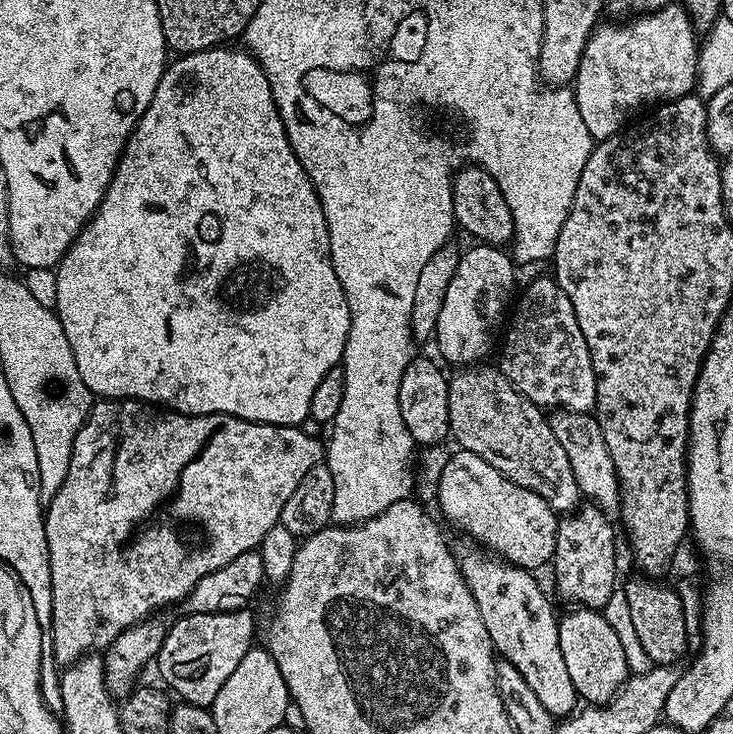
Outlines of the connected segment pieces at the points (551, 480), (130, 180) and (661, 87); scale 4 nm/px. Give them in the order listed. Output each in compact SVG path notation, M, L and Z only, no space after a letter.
M468 366L448 382L448 401L450 402L450 432L461 449L478 454L494 470L498 470L510 482L522 486L526 490L534 490L558 514L576 511L581 503L580 487L574 482L574 470L570 470L570 458L566 458L566 450L562 450L562 442L554 438L554 430L550 430L545 409L525 398L519 390L506 378L499 367Z
M217 46L201 52L189 52L176 58L173 64L171 61L165 67L162 78L158 82L158 90L154 90L154 98L150 98L150 106L146 106L142 118L136 123L136 129L129 134L128 141L124 144L124 151L120 153L120 161L116 163L116 172L112 176L110 186L104 191L102 202L96 207L96 215L78 233L76 241L69 246L68 253L60 259L60 263L54 269L57 276L57 302L54 311L62 322L62 330L66 330L66 342L70 342L74 362L78 362L78 374L82 374L82 382L93 397L110 400L143 400L145 404L167 406L171 411L183 412L186 416L205 416L217 412L259 424L300 426L309 416L310 398L314 398L314 389L317 388L318 382L322 382L322 378L326 378L326 374L330 374L330 370L343 361L346 338L350 334L350 310L346 302L346 294L342 290L342 282L338 282L338 274L334 274L328 223L324 217L320 199L302 162L298 162L290 146L280 111L274 102L274 94L270 90L270 82L251 52L243 47L240 47L241 49L232 47L236 46Z
M670 2L657 12L649 12L646 16L637 16L627 22L608 23L612 24L601 23L586 42L586 50L582 54L582 62L574 81L582 122L586 122L586 130L590 130L596 142L610 139L629 122L635 121L645 111L643 108L647 104L659 106L667 104L669 100L680 100L689 95L698 84L698 33L688 11L679 3Z

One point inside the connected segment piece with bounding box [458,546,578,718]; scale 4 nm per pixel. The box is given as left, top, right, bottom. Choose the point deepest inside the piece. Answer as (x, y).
(523, 627)

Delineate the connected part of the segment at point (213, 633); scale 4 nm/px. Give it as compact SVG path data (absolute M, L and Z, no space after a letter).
M239 608L237 612L184 614L177 624L169 627L154 664L160 667L160 676L169 684L167 687L173 693L176 691L183 703L210 706L214 702L218 690L254 646L256 620L250 613L248 608Z

